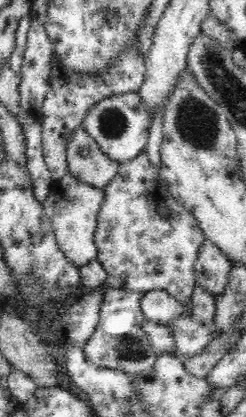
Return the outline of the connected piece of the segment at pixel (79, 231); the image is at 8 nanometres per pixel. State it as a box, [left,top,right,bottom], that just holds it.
[42,173,104,268]

